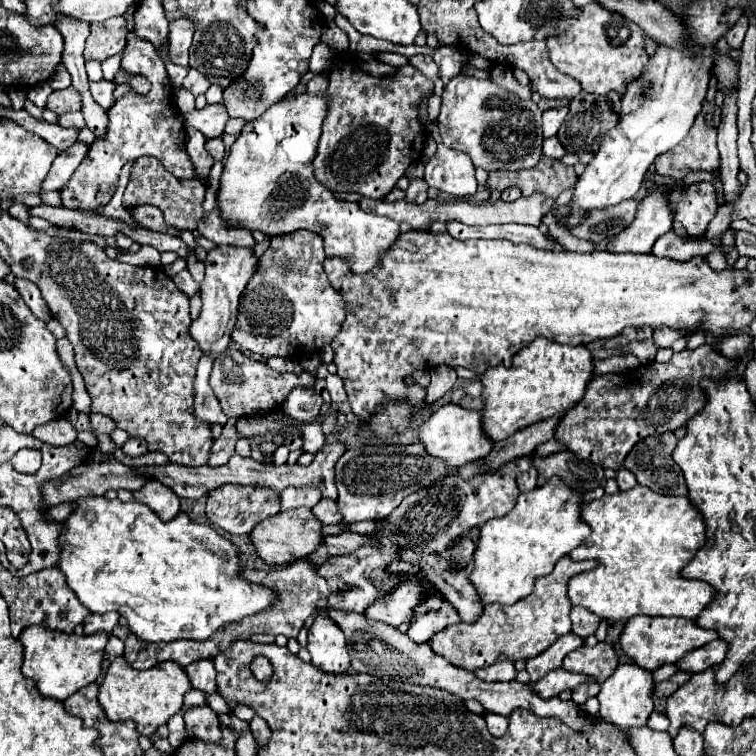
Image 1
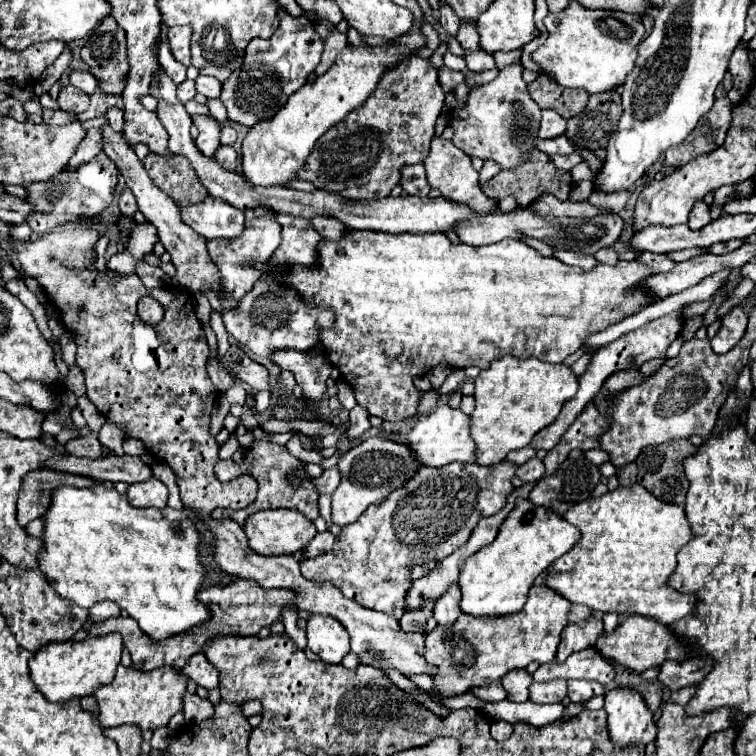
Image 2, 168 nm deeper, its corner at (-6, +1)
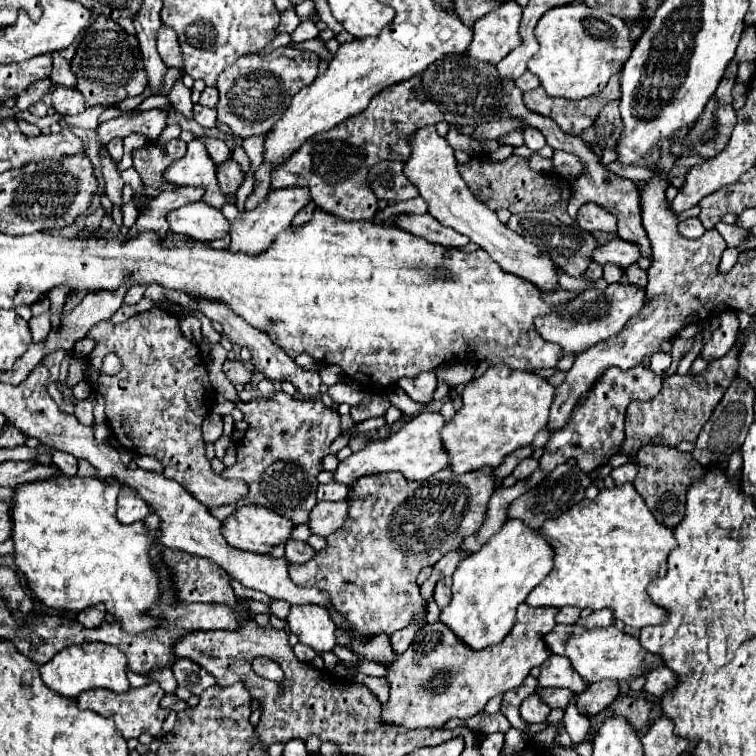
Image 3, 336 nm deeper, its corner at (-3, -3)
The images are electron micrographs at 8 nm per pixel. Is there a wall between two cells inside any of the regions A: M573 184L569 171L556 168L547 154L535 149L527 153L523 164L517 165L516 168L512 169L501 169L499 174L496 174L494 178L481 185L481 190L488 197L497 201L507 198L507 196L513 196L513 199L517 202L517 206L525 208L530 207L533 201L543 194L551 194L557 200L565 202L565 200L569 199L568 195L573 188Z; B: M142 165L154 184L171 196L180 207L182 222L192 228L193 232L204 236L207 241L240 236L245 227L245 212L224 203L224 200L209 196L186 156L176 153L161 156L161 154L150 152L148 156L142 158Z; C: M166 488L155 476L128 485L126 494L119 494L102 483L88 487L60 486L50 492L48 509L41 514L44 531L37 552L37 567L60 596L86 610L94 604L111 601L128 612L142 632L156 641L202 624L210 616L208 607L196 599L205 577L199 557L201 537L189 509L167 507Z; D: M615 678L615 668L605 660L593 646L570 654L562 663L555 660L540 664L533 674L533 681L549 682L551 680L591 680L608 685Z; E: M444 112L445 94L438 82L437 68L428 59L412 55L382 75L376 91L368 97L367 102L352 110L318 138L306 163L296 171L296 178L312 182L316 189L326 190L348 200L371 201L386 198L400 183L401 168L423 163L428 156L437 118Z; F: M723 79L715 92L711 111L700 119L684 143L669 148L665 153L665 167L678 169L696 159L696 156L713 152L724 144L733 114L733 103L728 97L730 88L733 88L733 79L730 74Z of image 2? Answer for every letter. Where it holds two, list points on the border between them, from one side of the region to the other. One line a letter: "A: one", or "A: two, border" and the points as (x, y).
A: one
B: two, border (208, 196), (198, 203), (186, 205), (181, 209)
C: two, border (126, 494), (127, 501), (134, 507), (166, 507)
D: one
E: one
F: one

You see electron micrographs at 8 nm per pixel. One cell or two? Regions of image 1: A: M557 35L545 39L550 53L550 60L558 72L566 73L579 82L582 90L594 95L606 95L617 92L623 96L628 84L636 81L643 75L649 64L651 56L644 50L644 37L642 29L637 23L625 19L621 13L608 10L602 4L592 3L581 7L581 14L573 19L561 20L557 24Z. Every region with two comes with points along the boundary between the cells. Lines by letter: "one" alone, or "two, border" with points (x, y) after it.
A: one

